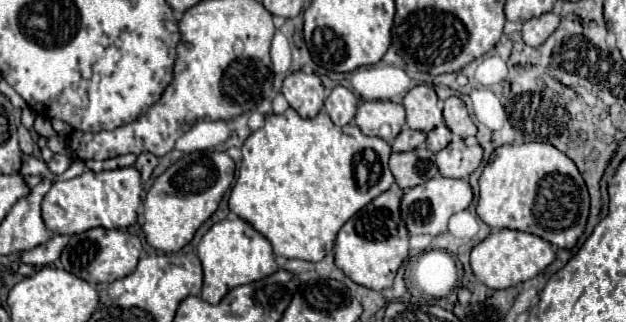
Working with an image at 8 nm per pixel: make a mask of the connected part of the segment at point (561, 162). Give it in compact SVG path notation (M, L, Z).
M521 143L521 145L501 145L493 151L491 159L481 171L479 177L479 201L477 201L477 215L485 221L491 229L519 229L533 233L553 247L559 249L573 249L577 239L581 237L587 215L589 215L589 193L581 173L577 171L575 163L561 153L551 143Z

